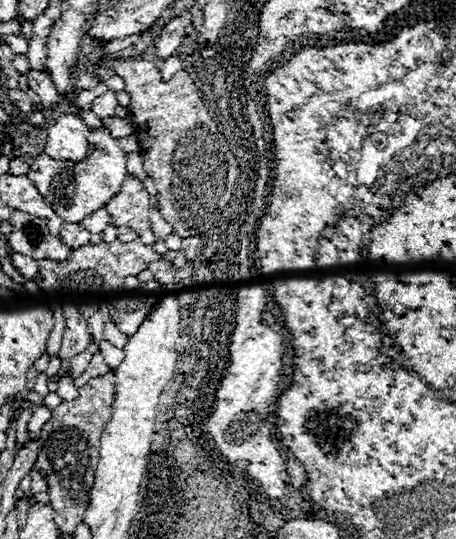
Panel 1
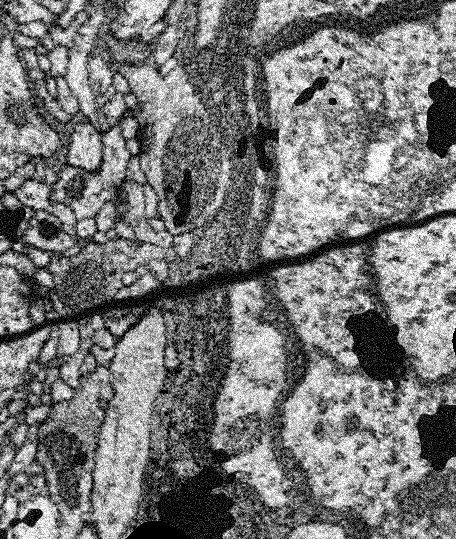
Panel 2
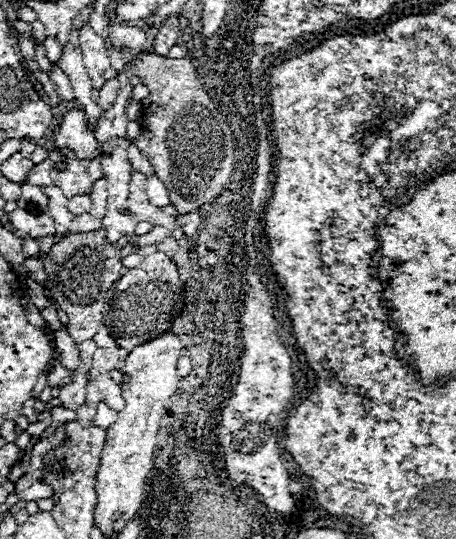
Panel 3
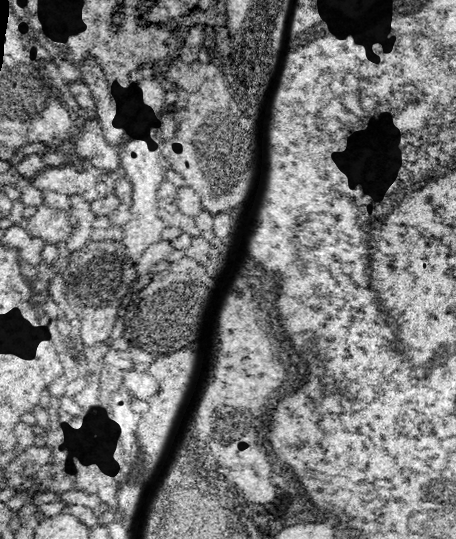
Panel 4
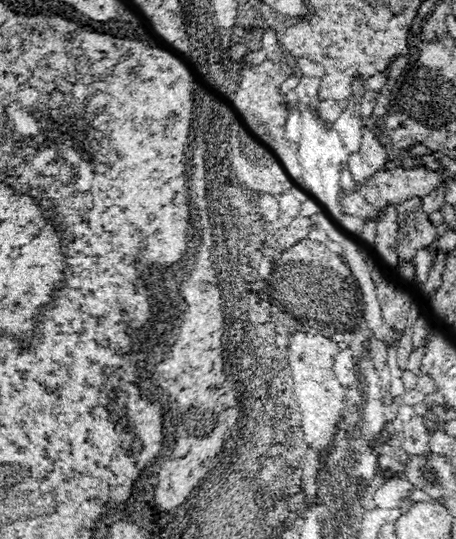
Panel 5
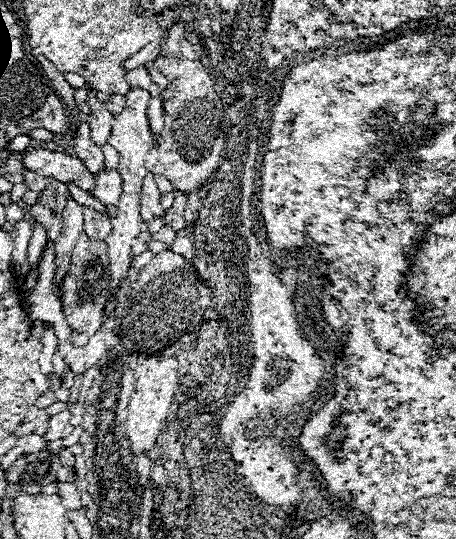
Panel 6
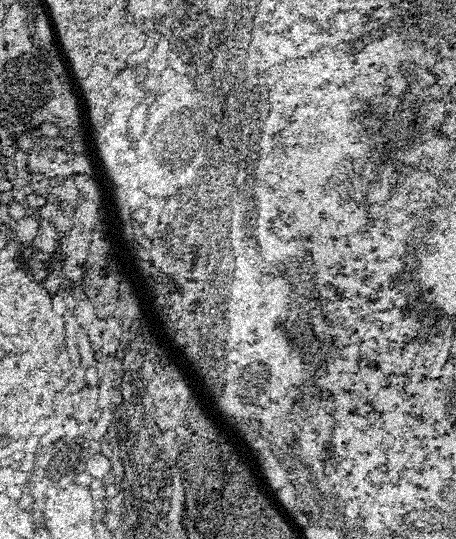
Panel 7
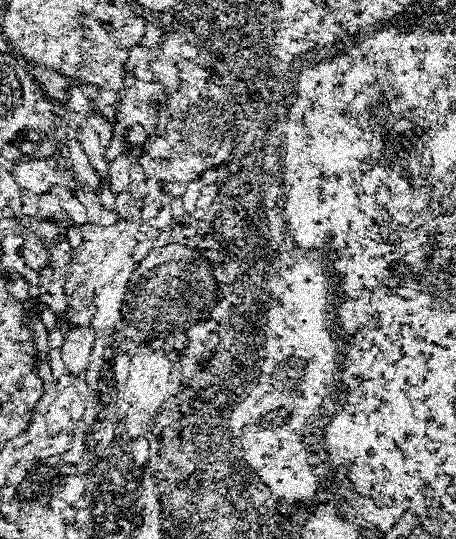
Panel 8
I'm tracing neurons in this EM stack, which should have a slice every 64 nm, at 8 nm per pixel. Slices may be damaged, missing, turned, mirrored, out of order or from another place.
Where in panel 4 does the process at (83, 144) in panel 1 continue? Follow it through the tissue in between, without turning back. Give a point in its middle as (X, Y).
(92, 146)

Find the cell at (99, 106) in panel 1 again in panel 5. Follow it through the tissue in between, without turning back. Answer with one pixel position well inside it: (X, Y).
(329, 110)

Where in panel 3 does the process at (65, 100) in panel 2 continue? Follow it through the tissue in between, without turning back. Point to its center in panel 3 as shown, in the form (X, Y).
(63, 88)

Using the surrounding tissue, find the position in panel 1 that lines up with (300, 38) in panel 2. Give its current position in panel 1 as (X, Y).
(308, 59)

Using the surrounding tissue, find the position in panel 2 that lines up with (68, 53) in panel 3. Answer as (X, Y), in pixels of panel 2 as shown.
(74, 70)

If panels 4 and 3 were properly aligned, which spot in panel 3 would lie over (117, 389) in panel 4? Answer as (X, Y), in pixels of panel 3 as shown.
(101, 385)

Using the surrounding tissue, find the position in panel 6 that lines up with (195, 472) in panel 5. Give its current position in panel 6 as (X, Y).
(251, 476)

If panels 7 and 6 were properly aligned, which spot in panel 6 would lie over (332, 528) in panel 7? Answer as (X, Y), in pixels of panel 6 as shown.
(342, 516)

